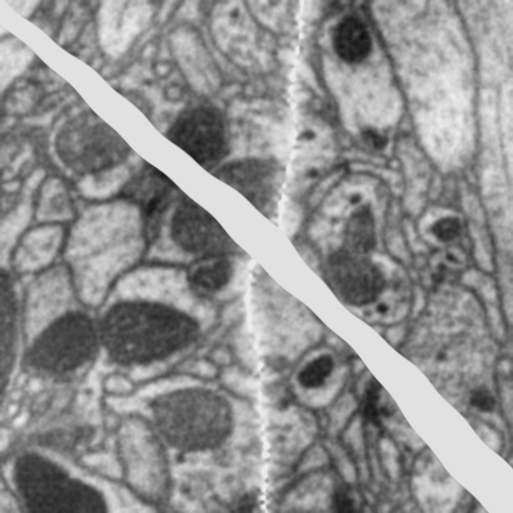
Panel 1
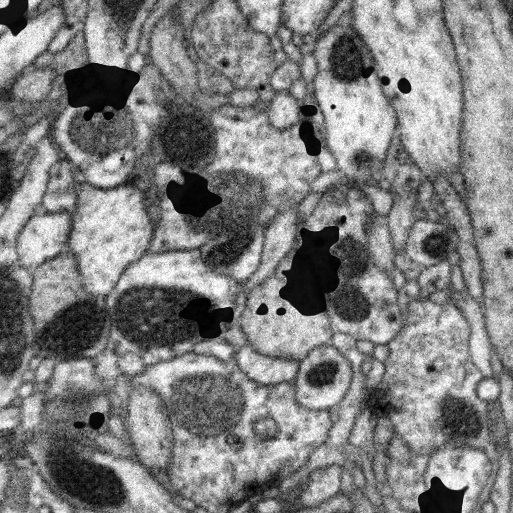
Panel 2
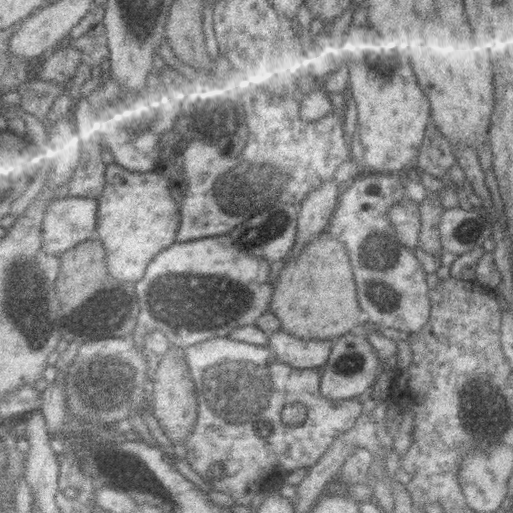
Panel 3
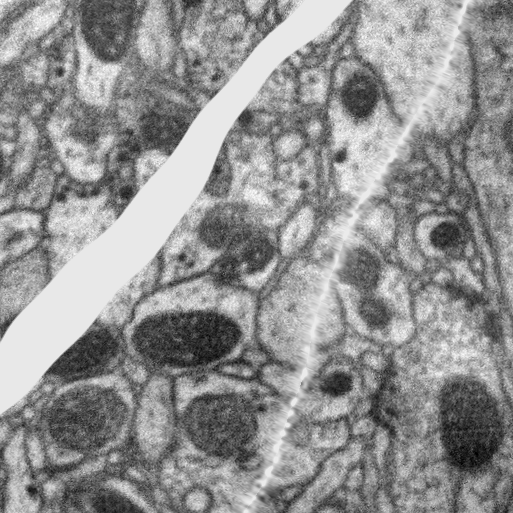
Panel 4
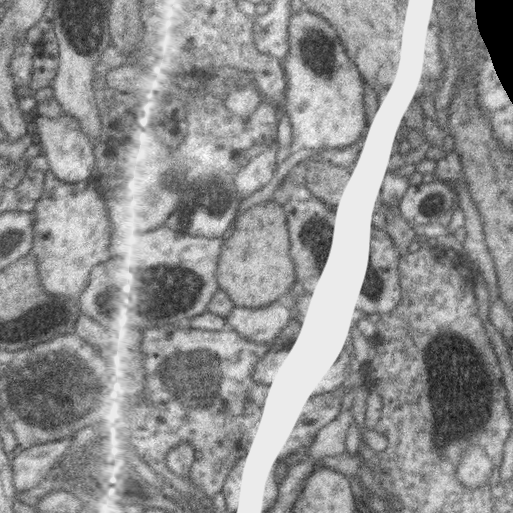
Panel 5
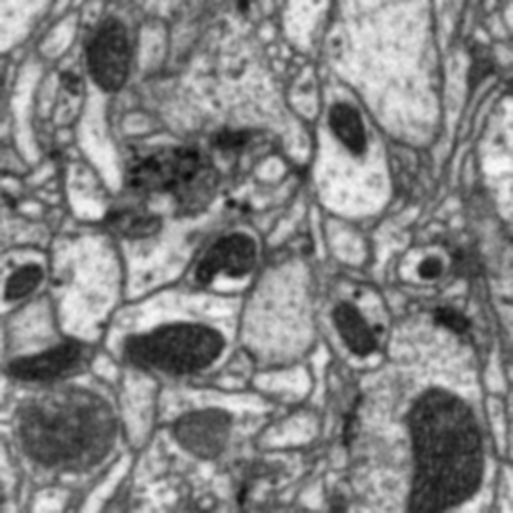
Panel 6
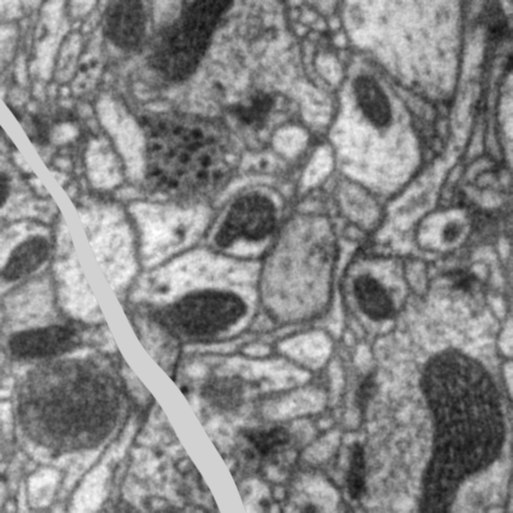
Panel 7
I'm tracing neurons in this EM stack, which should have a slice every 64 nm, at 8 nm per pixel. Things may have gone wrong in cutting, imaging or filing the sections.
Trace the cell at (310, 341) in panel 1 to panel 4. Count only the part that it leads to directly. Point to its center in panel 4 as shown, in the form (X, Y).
(300, 326)

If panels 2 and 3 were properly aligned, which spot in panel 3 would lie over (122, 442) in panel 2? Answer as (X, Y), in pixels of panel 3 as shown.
(148, 425)

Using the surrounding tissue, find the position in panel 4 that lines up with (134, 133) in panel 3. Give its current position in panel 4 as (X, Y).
(86, 147)

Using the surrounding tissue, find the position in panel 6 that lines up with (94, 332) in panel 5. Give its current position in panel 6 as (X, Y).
(111, 374)

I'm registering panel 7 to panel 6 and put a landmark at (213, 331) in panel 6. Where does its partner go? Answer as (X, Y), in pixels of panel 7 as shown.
(231, 297)

